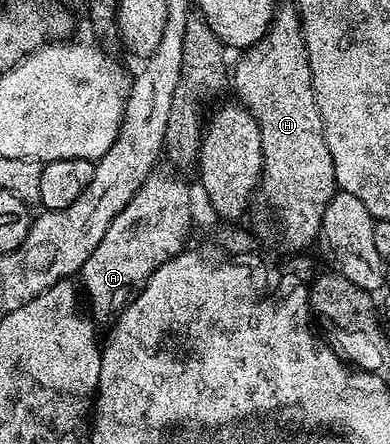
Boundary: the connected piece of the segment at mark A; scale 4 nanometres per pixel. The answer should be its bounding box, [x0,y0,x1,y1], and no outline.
[80,171,192,324]

